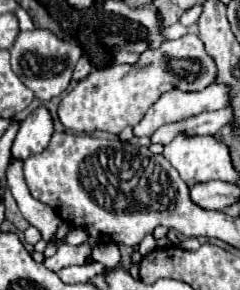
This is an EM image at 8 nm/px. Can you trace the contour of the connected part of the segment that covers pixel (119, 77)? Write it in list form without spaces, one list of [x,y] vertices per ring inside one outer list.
[[[183,35],[175,41],[163,41],[159,49],[147,49],[141,53],[139,61],[129,65],[109,65],[105,69],[95,69],[89,77],[81,79],[59,103],[59,119],[65,129],[77,133],[121,133],[123,127],[135,127],[145,111],[167,91],[201,91],[215,79],[215,63],[205,53],[203,41],[195,35]]]

